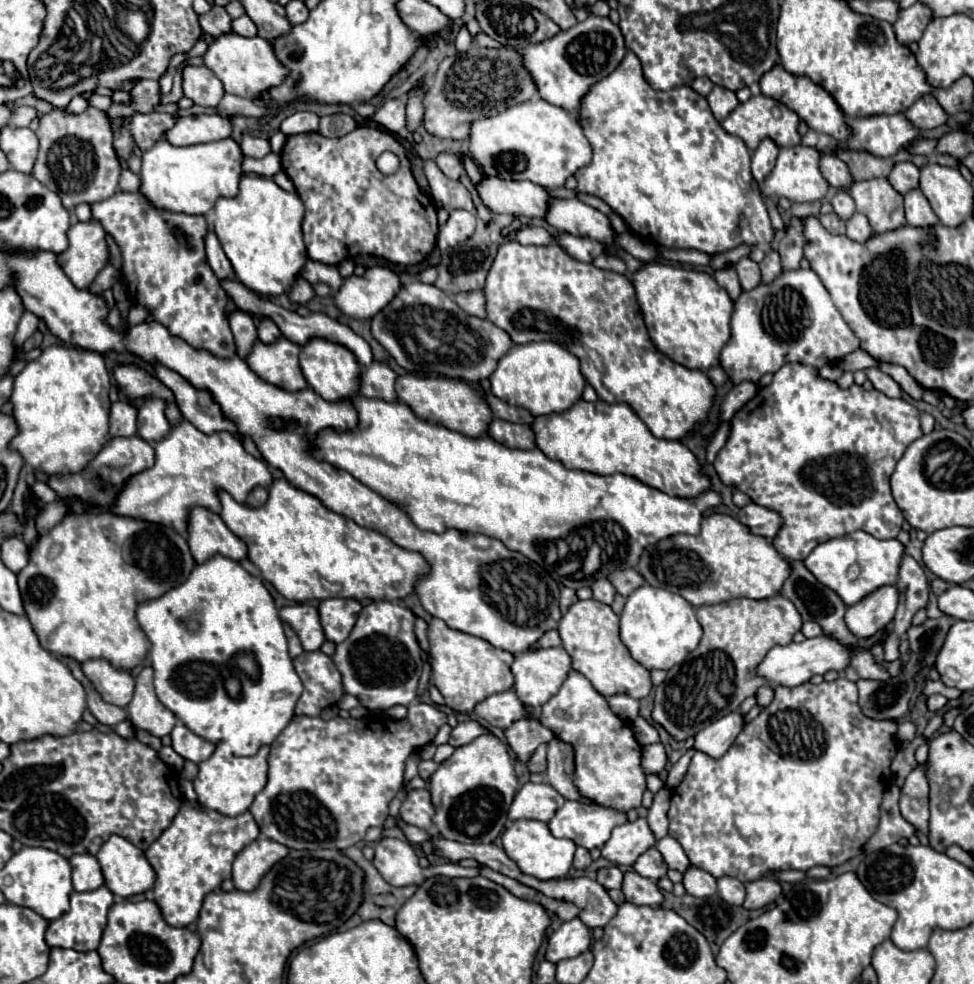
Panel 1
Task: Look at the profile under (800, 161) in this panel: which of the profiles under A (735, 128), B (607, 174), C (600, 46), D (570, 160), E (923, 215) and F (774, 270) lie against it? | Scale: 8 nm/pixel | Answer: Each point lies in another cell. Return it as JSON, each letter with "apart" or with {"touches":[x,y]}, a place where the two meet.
{"A":{"touches":[790,146]},"B":{"touches":[761,191]},"C":"apart","D":"apart","E":"apart","F":"apart"}

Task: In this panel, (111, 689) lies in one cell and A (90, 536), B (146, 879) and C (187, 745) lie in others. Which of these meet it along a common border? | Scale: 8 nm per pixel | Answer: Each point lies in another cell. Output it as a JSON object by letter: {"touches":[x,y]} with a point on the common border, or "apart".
{"A":{"touches":[108,661]},"B":"apart","C":"apart"}

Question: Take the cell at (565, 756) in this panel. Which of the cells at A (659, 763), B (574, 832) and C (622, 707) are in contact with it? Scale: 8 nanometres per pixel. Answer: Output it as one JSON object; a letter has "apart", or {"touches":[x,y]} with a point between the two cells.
{"A":"apart","B":{"touches":[579,801]},"C":"apart"}

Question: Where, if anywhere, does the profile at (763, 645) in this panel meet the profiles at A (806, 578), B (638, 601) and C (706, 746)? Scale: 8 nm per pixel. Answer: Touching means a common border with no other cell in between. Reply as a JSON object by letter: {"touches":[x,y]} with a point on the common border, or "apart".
{"A":{"touches":[793,604]},"B":{"touches":[698,642]},"C":{"touches":[714,721]}}

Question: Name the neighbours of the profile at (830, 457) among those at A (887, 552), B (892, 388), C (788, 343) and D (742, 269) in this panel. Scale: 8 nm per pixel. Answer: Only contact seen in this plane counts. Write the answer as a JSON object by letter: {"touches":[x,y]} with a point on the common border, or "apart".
{"A":{"touches":[850,533]},"B":{"touches":[887,395]},"C":{"touches":[797,362]},"D":"apart"}

